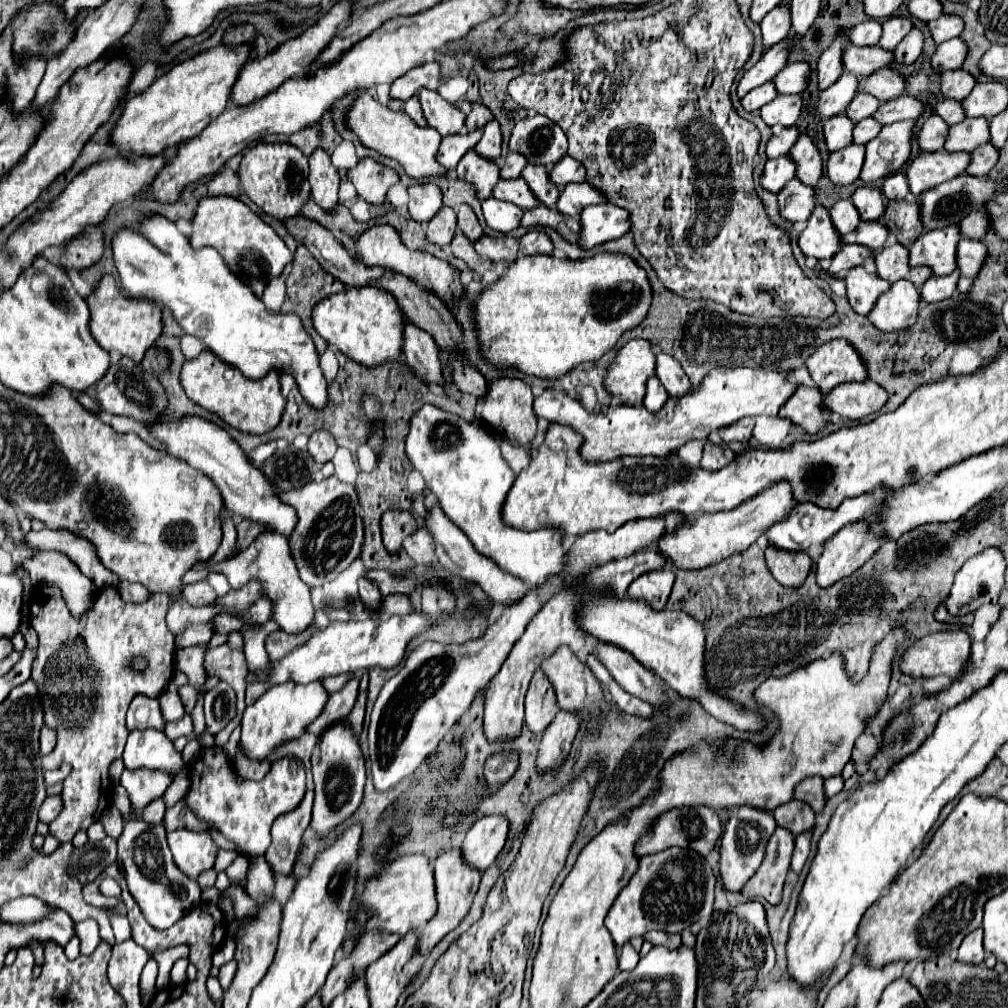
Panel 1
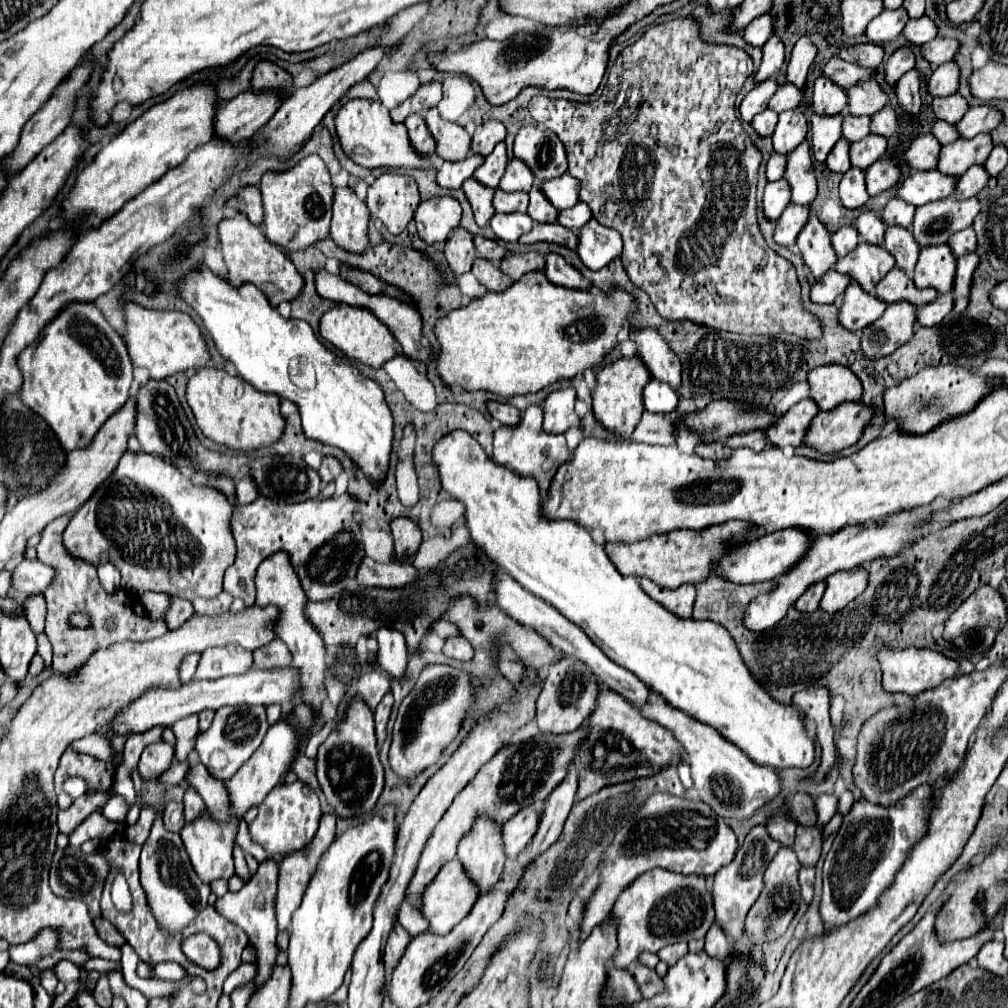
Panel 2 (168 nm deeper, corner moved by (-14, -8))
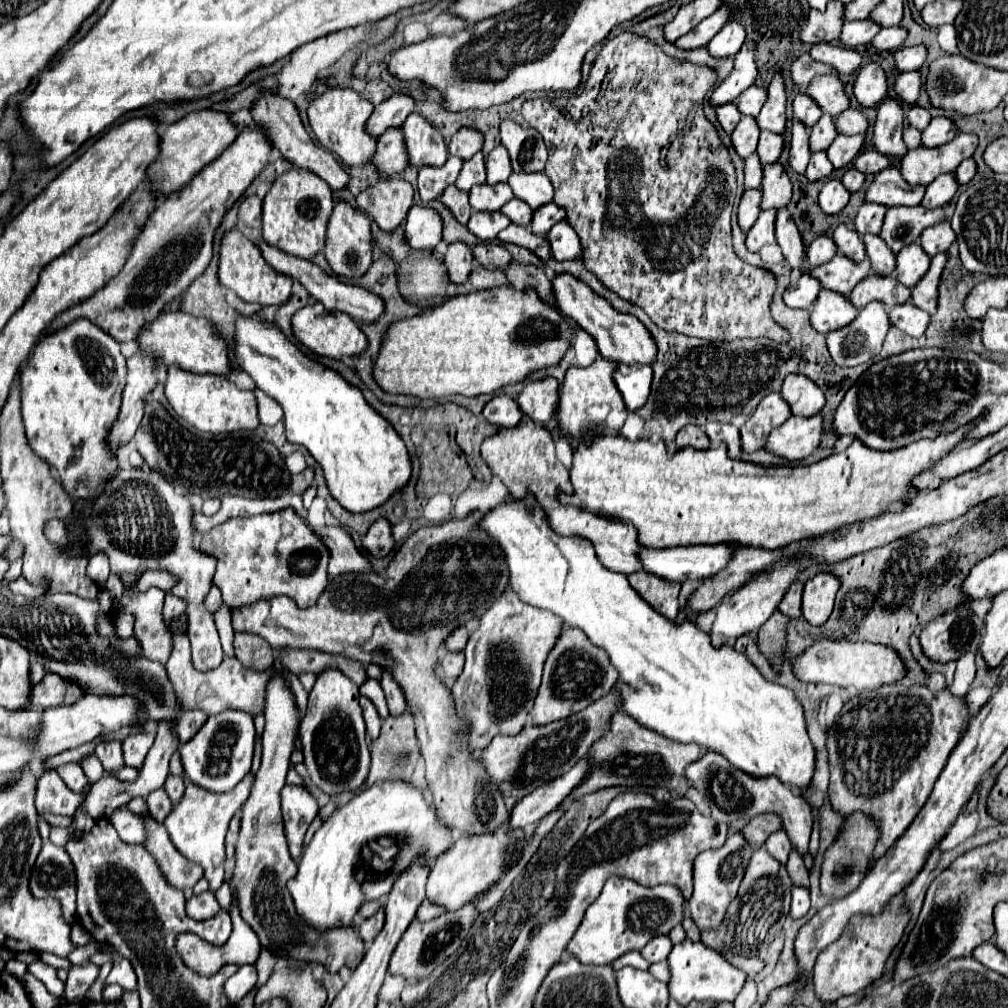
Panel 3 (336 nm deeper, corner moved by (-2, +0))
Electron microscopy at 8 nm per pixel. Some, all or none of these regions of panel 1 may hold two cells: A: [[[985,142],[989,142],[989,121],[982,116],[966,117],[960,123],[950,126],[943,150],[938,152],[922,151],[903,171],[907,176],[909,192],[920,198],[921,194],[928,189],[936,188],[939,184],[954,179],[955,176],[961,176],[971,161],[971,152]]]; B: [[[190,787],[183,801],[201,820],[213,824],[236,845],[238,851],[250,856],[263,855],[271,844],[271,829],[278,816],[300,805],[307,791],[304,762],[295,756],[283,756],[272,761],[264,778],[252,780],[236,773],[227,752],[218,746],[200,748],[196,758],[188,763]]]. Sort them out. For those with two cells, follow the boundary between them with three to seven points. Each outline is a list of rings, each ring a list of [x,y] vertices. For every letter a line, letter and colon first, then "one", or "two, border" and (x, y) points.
A: two, border (943, 150), (968, 151), (970, 153)
B: one

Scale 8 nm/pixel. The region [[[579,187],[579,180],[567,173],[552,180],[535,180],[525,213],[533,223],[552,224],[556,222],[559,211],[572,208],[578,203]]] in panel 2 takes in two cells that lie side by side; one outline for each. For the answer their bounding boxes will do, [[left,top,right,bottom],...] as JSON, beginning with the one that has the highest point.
[[533,173,579,211],[527,187,559,224]]

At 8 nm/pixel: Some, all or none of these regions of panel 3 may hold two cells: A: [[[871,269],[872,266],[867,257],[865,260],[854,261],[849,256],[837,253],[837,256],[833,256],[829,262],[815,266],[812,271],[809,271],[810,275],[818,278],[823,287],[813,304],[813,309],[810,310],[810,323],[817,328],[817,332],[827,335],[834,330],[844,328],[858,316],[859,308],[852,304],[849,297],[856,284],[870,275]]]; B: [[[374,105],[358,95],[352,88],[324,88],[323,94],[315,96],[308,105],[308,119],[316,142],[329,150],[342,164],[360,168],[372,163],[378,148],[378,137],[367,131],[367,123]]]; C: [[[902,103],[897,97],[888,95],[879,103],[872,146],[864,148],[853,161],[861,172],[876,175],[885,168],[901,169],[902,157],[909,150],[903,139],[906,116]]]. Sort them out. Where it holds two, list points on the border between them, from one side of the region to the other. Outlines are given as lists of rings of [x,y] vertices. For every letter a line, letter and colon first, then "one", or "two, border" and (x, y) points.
A: two, border (823, 288), (828, 287), (848, 297)
B: one
C: two, border (871, 146), (883, 153), (901, 157)

